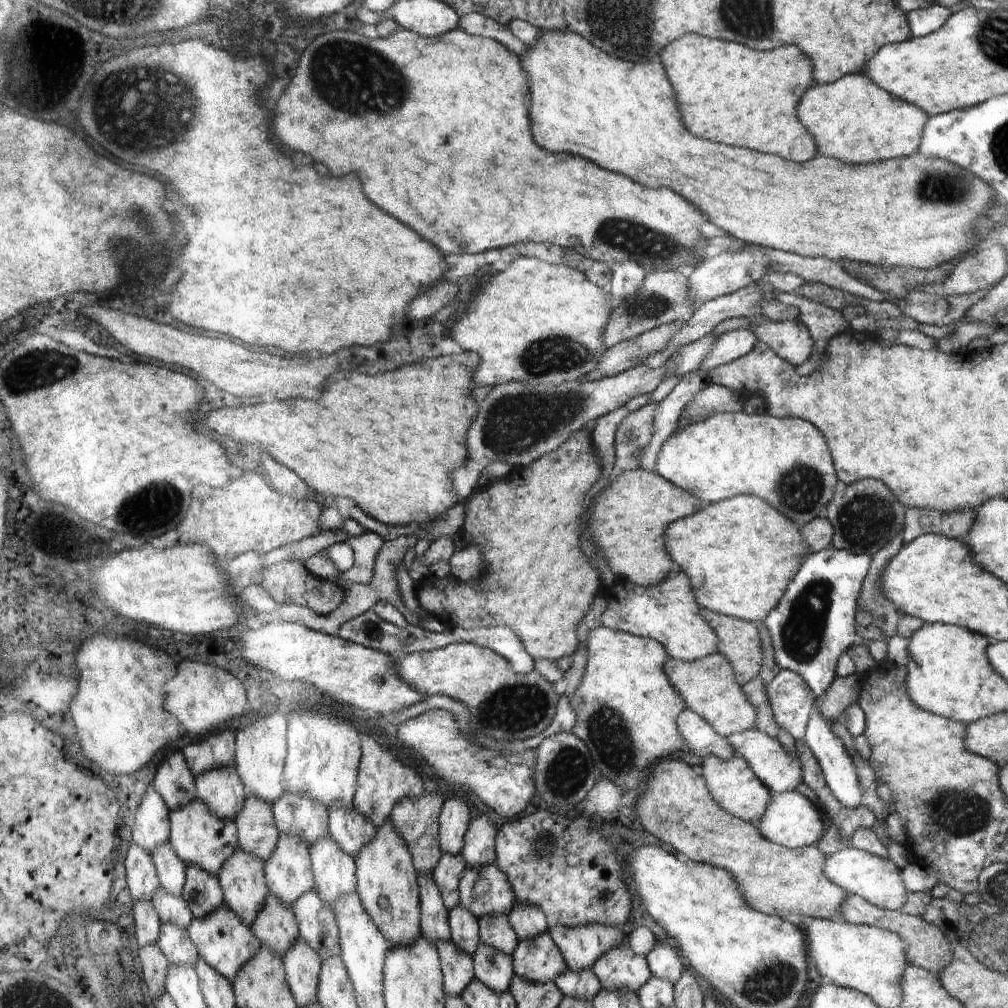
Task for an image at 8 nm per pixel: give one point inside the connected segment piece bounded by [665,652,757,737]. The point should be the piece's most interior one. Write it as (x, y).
(708, 686)

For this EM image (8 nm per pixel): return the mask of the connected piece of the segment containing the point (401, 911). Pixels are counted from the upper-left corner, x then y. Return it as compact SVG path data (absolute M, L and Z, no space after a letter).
M392 817L375 827L374 836L353 854L357 891L370 916L391 943L414 943L421 934L418 876L406 841L390 820Z

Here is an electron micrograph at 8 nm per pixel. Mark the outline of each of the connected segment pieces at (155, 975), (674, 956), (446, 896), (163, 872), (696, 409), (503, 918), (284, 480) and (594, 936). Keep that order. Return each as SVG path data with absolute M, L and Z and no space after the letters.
M159 943L146 945L140 954L142 954L142 966L144 966L144 976L148 980L148 986L154 998L161 998L167 992L171 962Z
M656 938L652 950L645 956L653 976L669 980L672 984L681 977L686 964L680 959L680 952L672 944Z
M442 854L440 862L432 870L434 882L441 890L444 904L448 910L459 903L459 882L467 867L461 854Z
M171 839L160 844L153 855L162 887L174 894L184 893L189 863L179 855Z
M716 383L706 387L684 408L691 417L702 413L737 413L743 411L744 399L732 389Z
M486 915L484 918L479 916L477 923L482 942L511 956L519 938L510 924L508 915Z
M262 450L262 464L270 476L270 482L274 484L274 488L278 488L278 491L286 495L298 496L298 498L306 496L308 486L296 476L296 472L292 472L288 466L284 466L282 462L266 454L266 450Z
M547 923L547 933L553 937L564 955L565 963L573 971L590 969L613 947L622 944L622 932L614 925L588 923L580 927L563 927Z

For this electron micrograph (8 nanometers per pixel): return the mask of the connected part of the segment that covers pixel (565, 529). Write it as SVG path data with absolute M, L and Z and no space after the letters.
M580 429L575 432L565 443L562 443L556 450L542 455L538 460L530 463L530 466L515 468L507 476L496 482L490 482L488 486L476 488L474 494L468 496L467 509L465 512L465 519L462 533L472 534L474 540L472 545L479 545L481 551L484 553L483 563L485 568L476 580L466 582L466 580L457 579L456 576L450 574L448 577L440 578L434 574L428 574L425 579L417 583L416 596L419 600L420 608L445 622L449 626L464 627L465 629L492 627L498 625L509 626L522 640L524 648L532 658L552 659L558 661L562 657L570 658L580 646L580 638L577 636L578 625L582 619L589 614L589 610L593 606L593 600L596 599L596 592L598 592L598 572L592 566L590 560L582 553L580 549L580 516L582 516L582 504L584 504L585 496L589 494L589 490L601 479L603 462L594 450L593 438L591 432L587 429Z

